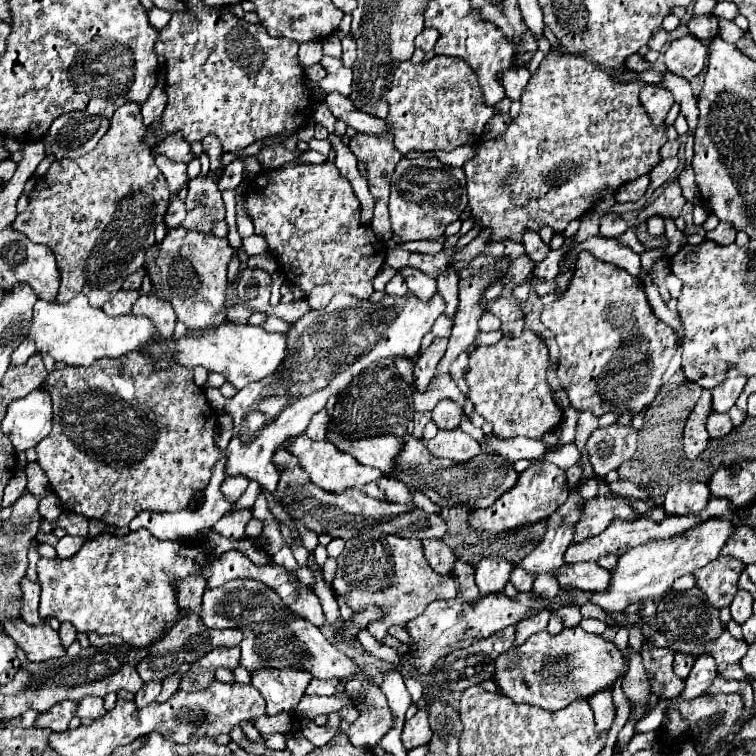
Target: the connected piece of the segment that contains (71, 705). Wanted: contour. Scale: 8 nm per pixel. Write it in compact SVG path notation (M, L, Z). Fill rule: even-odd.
M76 701L56 703L52 709L38 715L34 727L48 727L56 733L62 733L62 731L68 729L68 723L74 715L76 715Z

